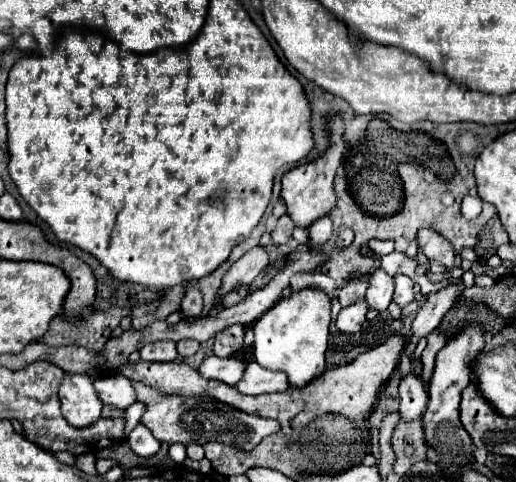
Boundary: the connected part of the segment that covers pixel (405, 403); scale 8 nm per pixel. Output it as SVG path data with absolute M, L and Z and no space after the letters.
M405 375L399 381L399 413L401 419L413 421L421 417L427 409L425 385L415 375Z

